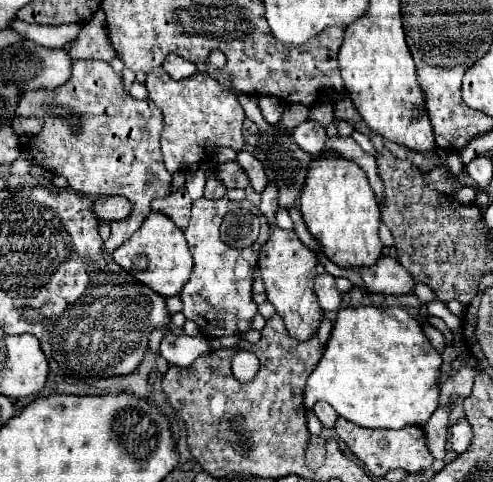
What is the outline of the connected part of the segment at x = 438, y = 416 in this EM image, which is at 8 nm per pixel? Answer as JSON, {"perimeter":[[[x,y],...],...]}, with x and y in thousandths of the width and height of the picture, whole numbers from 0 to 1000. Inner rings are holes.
{"perimeter":[[[917,826],[909,842],[892,842],[884,851],[884,859],[876,859],[872,876],[860,884],[868,929],[872,929],[876,946],[888,954],[897,954],[905,942],[901,925],[905,925],[905,896],[909,896],[909,863],[921,846],[921,834],[925,834],[925,826]]]}

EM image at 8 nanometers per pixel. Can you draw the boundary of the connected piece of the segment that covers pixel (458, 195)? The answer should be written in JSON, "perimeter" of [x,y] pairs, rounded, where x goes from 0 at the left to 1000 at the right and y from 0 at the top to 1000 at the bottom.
{"perimeter":[[[939,388],[919,402],[919,413],[933,423],[955,423],[963,417],[966,400],[955,388]]]}

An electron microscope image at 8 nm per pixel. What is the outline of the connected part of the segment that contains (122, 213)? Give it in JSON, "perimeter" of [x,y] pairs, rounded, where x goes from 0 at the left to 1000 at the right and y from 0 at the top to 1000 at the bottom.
{"perimeter":[[[223,407],[191,419],[191,440],[203,456],[227,461],[227,456],[252,456],[268,440],[268,423],[247,407]]]}

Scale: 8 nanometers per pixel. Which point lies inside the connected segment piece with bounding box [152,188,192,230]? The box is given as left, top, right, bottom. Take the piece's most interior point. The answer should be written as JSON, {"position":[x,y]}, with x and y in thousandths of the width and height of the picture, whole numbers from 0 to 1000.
{"position":[357,427]}

